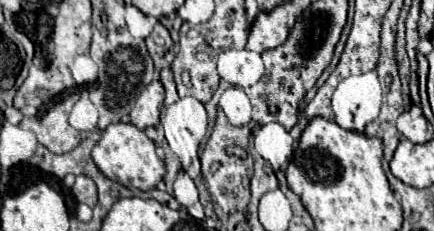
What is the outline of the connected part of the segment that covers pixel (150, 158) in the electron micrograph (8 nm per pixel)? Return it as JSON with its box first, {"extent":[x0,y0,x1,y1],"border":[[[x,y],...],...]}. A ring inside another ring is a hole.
{"extent":[92,123,166,191],"border":[[[130,123],[108,125],[102,131],[100,141],[92,149],[92,161],[102,171],[102,175],[108,177],[110,181],[116,181],[128,189],[140,189],[140,191],[154,189],[166,173],[164,161],[156,153],[154,141],[150,141],[144,135],[144,131],[140,131],[138,127],[134,127]]]}

